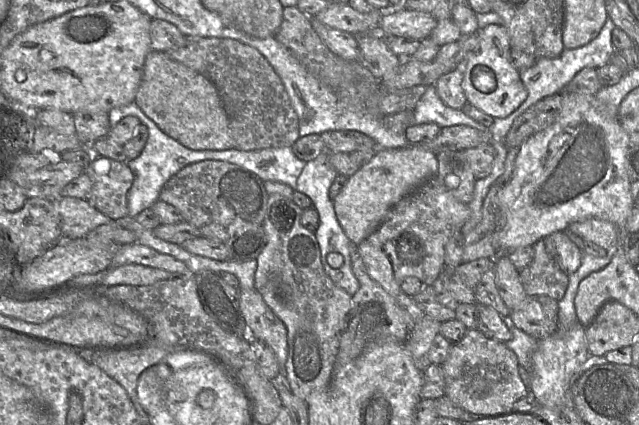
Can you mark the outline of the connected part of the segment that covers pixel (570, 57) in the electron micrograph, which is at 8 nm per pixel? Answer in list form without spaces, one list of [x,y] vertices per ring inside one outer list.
[[[608,17],[599,34],[586,45],[575,49],[564,49],[556,58],[539,58],[530,68],[520,70],[519,75],[527,90],[527,98],[512,113],[512,117],[519,117],[525,110],[545,97],[563,92],[573,77],[582,69],[596,69],[607,64],[615,52],[611,42],[611,34],[615,27],[613,21]]]

